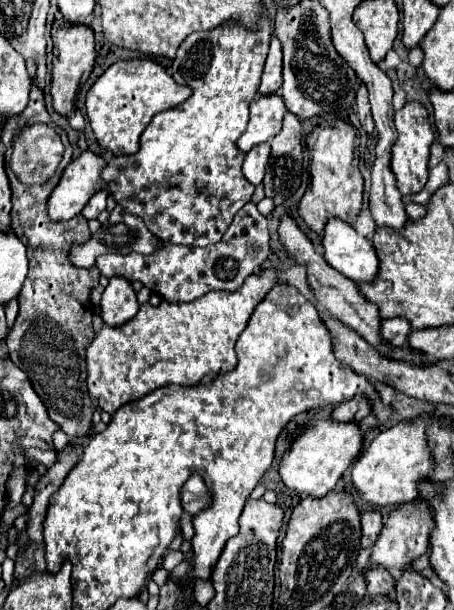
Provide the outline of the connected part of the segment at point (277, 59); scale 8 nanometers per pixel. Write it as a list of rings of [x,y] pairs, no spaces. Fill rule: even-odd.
[[[273,36],[271,40],[271,48],[269,48],[269,56],[265,62],[265,70],[263,70],[263,78],[261,78],[261,86],[259,86],[259,94],[273,94],[279,90],[281,80],[281,44],[277,40],[277,36]]]

